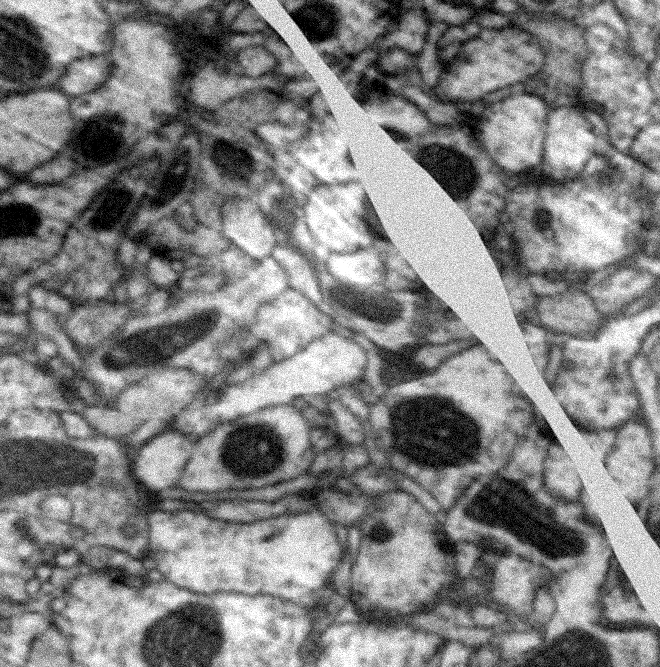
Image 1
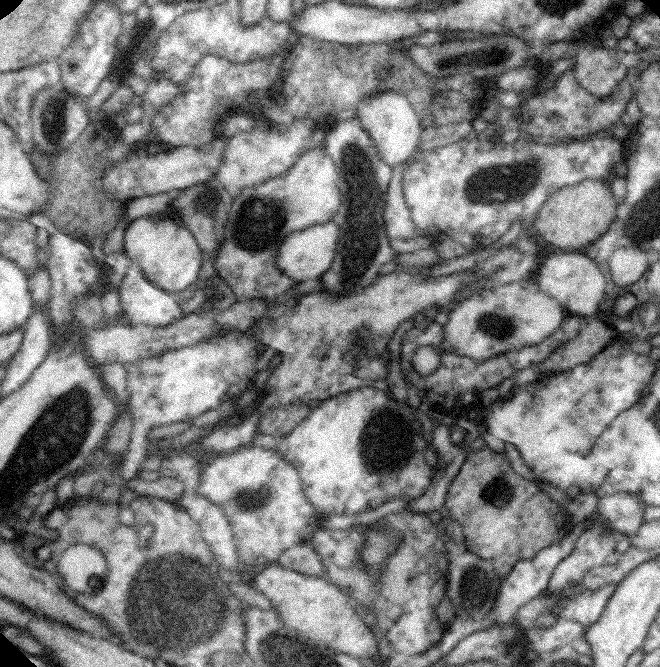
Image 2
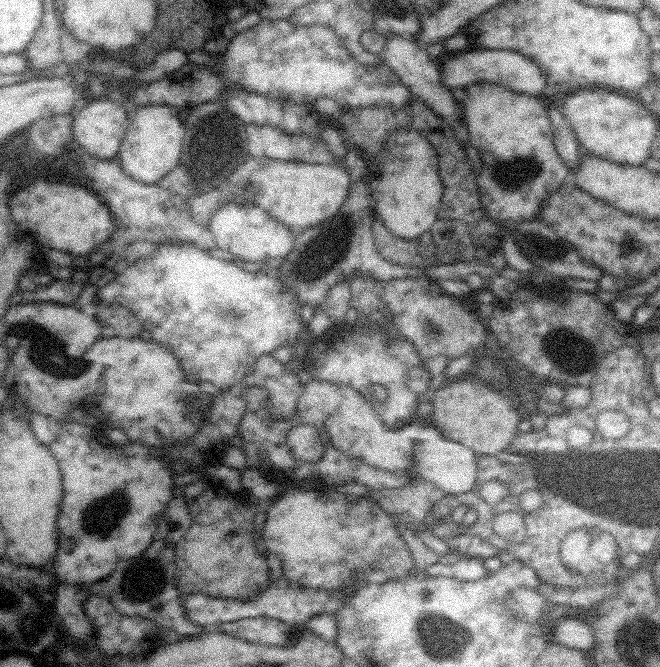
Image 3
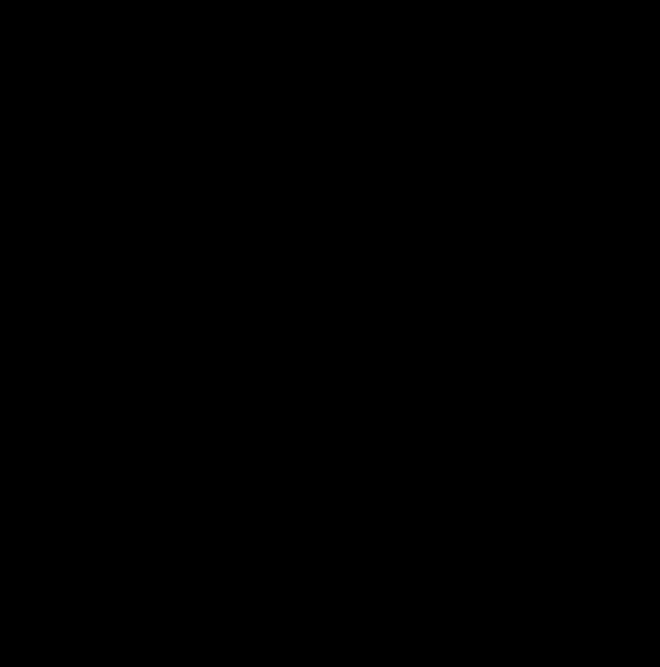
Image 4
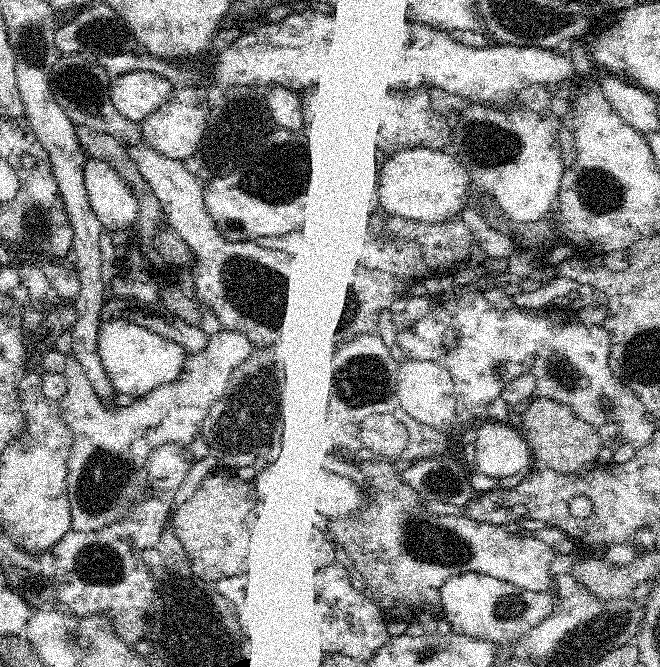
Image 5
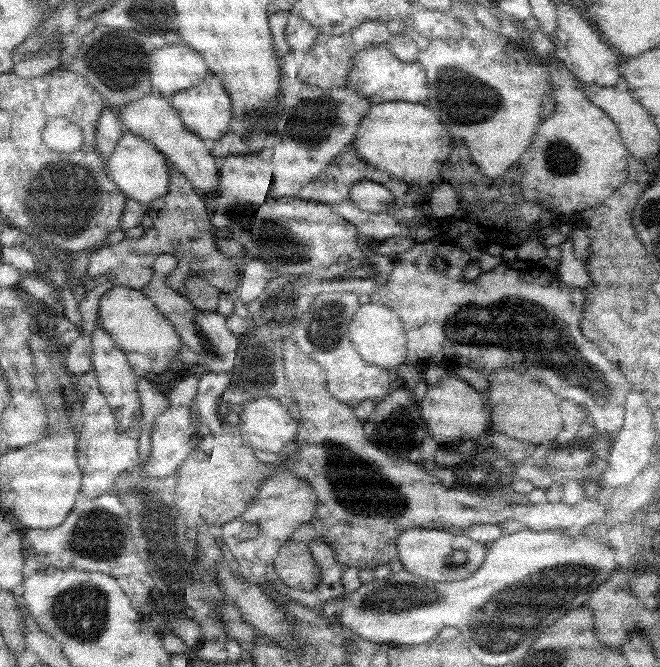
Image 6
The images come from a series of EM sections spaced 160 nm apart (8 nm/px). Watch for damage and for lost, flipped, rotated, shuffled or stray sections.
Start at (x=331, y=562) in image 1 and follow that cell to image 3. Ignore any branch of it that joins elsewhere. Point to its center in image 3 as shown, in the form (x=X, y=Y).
(x=325, y=541)

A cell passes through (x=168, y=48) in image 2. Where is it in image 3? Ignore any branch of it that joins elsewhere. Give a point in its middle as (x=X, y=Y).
(x=340, y=11)

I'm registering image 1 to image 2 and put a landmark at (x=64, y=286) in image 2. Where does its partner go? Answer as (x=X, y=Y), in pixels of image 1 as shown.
(x=626, y=68)

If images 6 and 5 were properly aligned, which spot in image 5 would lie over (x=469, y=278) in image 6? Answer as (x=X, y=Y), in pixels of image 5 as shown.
(x=508, y=317)

